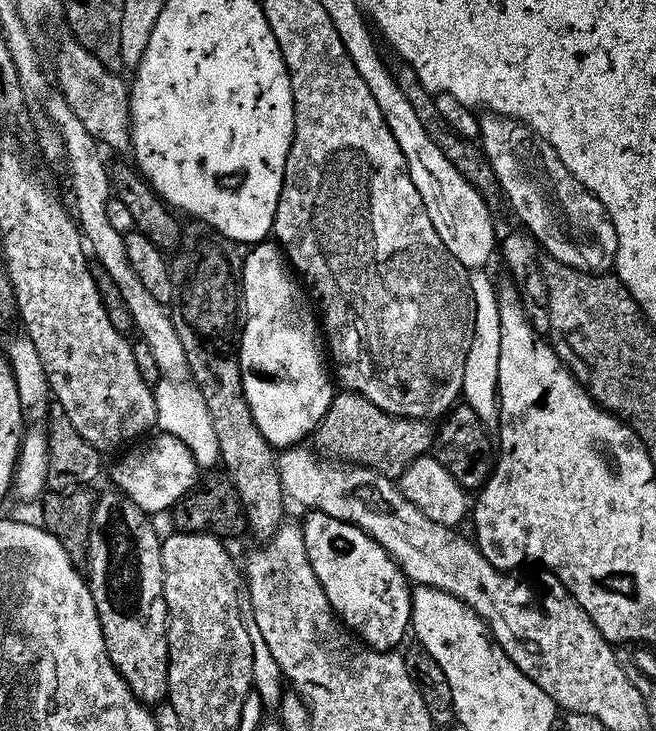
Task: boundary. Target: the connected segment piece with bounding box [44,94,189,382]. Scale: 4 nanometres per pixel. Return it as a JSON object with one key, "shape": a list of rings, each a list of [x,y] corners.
{"shape":[[[59,94],[49,95],[44,103],[47,117],[56,124],[64,124],[68,132],[60,135],[64,143],[63,159],[68,160],[68,176],[72,179],[72,196],[76,199],[74,216],[78,221],[80,235],[86,241],[91,255],[102,266],[106,266],[106,271],[110,278],[114,278],[114,286],[118,286],[118,294],[122,294],[122,302],[126,302],[126,308],[132,315],[131,323],[136,324],[139,339],[142,339],[150,346],[150,351],[154,354],[154,359],[158,362],[158,370],[161,371],[165,381],[183,381],[189,375],[188,359],[186,350],[182,350],[182,338],[178,338],[178,330],[174,326],[169,309],[146,290],[146,285],[138,278],[134,266],[130,266],[130,258],[126,254],[124,245],[125,237],[114,226],[110,226],[110,221],[106,219],[106,210],[109,200],[113,199],[114,193],[110,183],[110,168],[104,165],[104,160],[100,157],[102,153],[101,145],[78,122],[78,118],[70,110],[64,97]]]}

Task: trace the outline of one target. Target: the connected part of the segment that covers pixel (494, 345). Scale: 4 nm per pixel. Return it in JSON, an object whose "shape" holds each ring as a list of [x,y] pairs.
{"shape":[[[476,270],[471,273],[472,282],[472,300],[476,304],[476,313],[474,314],[474,334],[467,337],[470,342],[470,350],[465,352],[466,358],[466,374],[462,374],[462,400],[463,403],[470,406],[470,410],[474,410],[474,414],[478,414],[478,418],[482,418],[482,422],[492,430],[500,423],[500,395],[496,393],[498,390],[498,354],[502,346],[502,326],[498,318],[498,302],[496,301],[497,285],[492,284],[492,280],[487,276],[487,271]]]}

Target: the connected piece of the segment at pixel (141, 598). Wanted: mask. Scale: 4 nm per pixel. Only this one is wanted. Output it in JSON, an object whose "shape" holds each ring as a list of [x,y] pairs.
{"shape":[[[119,490],[111,491],[98,496],[92,509],[92,529],[88,532],[87,559],[87,563],[92,564],[92,573],[87,573],[86,576],[88,589],[92,591],[94,606],[102,626],[102,638],[106,646],[106,654],[110,658],[110,662],[116,667],[118,674],[126,682],[126,686],[130,686],[130,690],[138,697],[141,704],[153,706],[152,704],[157,703],[156,705],[159,705],[168,695],[168,607],[164,597],[164,575],[162,574],[162,554],[160,553],[162,536],[161,533],[156,533],[155,526],[148,521],[151,520],[149,513],[143,512],[138,506],[134,506],[134,502],[130,502],[130,498],[126,498]]]}

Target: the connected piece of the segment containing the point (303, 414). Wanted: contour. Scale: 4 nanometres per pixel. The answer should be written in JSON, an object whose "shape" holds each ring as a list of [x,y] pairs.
{"shape":[[[261,242],[247,252],[242,260],[242,331],[238,336],[242,390],[258,430],[273,449],[283,450],[315,433],[332,401],[334,384],[326,367],[317,313],[294,279],[280,245]]]}

